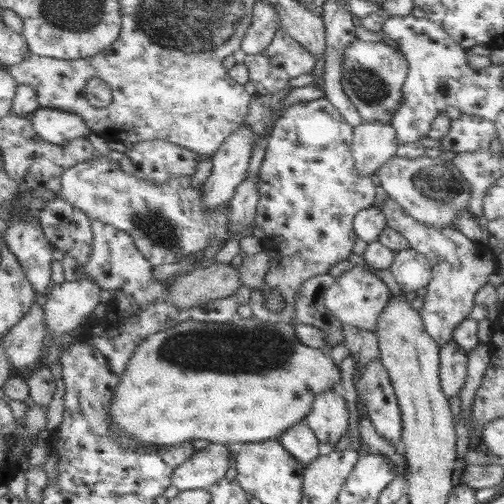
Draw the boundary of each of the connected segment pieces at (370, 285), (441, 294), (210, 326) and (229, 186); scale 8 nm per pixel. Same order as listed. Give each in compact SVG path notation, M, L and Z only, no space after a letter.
M354 266L342 274L326 292L326 307L345 325L351 325L363 330L376 332L381 313L392 297L387 284L375 276L371 270L363 266Z
M388 198L384 201L381 210L385 213L388 226L403 233L413 249L423 253L434 266L431 282L426 286L423 307L419 310L428 333L442 347L447 341L454 338L457 326L470 316L477 306L476 294L489 282L489 276L495 273L497 266L483 262L485 252L481 242L475 244L465 233L454 226L436 229L431 225L423 224L411 216L396 200Z
M255 316L245 318L242 321L227 323L202 323L201 321L188 320L177 323L169 330L162 330L149 335L147 340L137 347L128 367L122 374L120 385L117 387L115 398L110 408L110 418L114 422L114 428L126 432L133 440L156 444L157 446L168 446L181 444L193 440L206 440L211 444L228 443L236 446L247 443L269 439L278 439L285 431L294 424L301 423L311 412L313 401L317 395L325 391L333 391L341 384L341 370L337 364L327 356L322 349L313 348L298 339L295 327L287 322L267 322Z
M241 125L224 146L212 155L211 174L203 183L202 199L208 208L218 208L236 195L249 172L253 156L254 133L251 125Z

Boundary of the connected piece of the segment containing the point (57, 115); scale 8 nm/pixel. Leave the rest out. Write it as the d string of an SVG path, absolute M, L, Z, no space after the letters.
M40 106L29 118L35 128L35 133L57 145L65 145L68 141L81 137L86 138L92 133L81 116L59 109Z

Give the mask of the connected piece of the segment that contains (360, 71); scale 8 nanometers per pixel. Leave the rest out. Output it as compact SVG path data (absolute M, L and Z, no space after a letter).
M356 39L349 44L345 52L344 89L345 94L356 105L357 111L365 122L383 122L392 124L399 107L404 103L404 84L406 83L409 64L398 48L385 42L365 42Z

